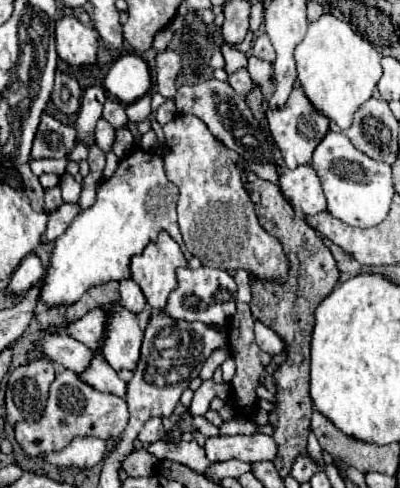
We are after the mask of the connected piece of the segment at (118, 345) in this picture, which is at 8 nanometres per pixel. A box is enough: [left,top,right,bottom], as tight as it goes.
[100,302,142,372]

